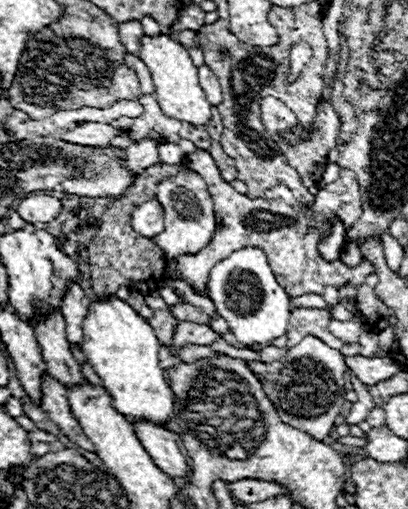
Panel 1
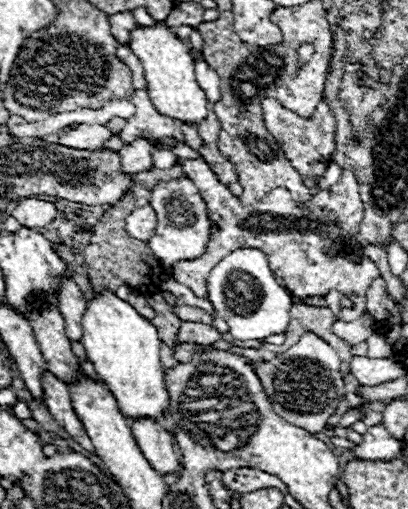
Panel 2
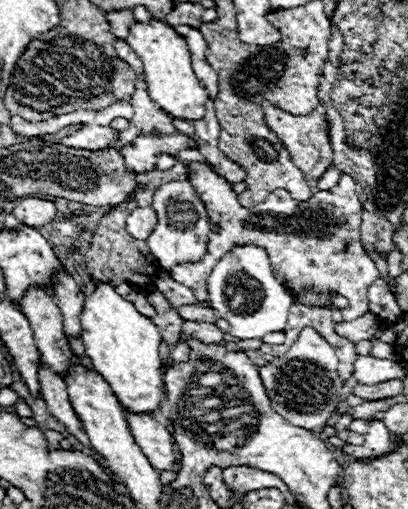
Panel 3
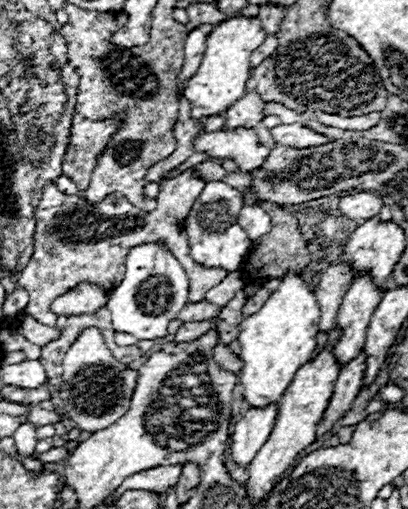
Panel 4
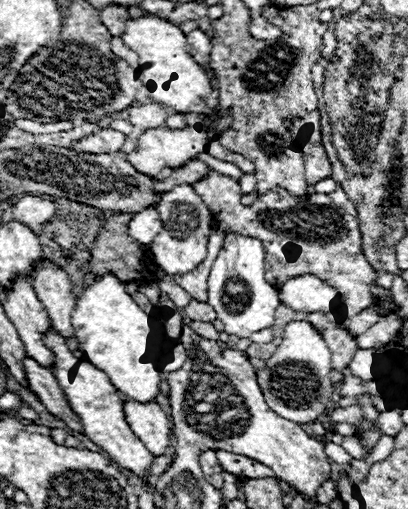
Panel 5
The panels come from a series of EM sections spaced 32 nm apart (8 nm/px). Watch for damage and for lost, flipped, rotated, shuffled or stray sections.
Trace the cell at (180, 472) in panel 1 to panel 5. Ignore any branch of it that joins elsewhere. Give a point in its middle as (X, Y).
(149, 421)

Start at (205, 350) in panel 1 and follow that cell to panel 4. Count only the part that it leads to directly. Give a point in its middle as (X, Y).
(224, 358)

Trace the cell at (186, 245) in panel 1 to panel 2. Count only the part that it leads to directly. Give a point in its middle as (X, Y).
(183, 223)

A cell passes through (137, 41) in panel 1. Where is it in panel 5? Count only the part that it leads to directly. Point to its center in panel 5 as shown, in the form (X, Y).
(116, 17)

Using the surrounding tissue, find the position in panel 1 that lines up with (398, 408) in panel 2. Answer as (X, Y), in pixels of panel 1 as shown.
(400, 406)

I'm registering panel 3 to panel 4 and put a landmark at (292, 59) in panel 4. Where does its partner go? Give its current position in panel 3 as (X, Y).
(99, 61)

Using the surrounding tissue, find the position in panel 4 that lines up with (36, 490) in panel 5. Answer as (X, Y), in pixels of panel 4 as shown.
(367, 488)

